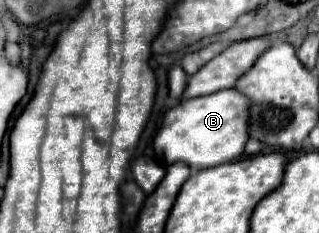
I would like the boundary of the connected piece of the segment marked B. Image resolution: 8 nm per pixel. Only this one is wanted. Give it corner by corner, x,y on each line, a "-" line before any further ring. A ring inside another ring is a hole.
234,88
182,100
178,106
166,112
164,122
154,138
154,150
164,164
186,162
192,170
212,168
244,154
244,146
250,138
248,120
250,100

